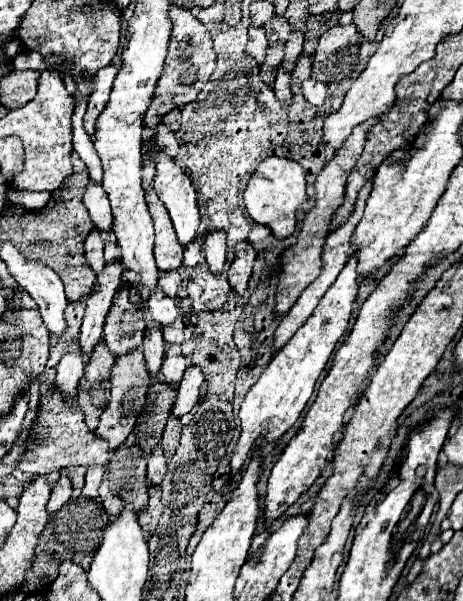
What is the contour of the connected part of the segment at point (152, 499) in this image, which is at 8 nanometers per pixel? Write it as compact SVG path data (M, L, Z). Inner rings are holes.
M151 486L151 488L149 488L149 500L147 500L145 508L139 512L139 524L141 524L141 528L145 530L145 539L147 540L147 545L151 532L157 528L157 522L159 522L161 514L163 514L163 504L161 504L161 488L159 488L159 486Z

